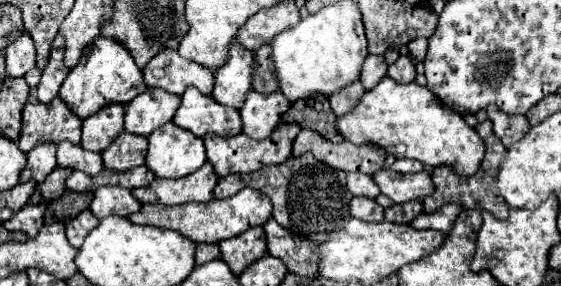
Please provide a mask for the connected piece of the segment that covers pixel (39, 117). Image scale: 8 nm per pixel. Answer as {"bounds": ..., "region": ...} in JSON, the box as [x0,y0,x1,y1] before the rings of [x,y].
{"bounds":[18,97,82,153],"region":[[[56,97],[50,105],[26,103],[22,111],[22,135],[18,139],[20,151],[28,153],[36,143],[60,143],[68,139],[78,145],[82,121]]]}

